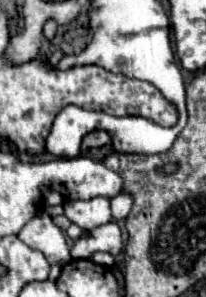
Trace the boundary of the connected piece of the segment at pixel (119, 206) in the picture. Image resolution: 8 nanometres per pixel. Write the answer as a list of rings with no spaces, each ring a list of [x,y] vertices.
[[[120,192],[110,202],[112,202],[112,216],[114,216],[114,220],[122,220],[122,218],[128,216],[128,212],[132,208],[132,196],[130,194]]]

